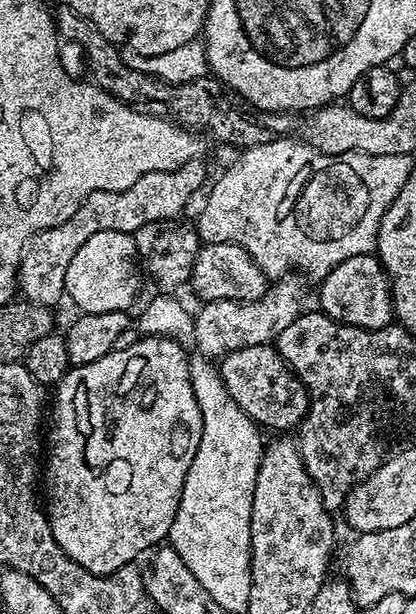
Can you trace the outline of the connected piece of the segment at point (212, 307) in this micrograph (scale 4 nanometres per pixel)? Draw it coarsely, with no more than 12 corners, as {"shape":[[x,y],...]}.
{"shape":[[280,278],[260,300],[209,300],[195,351],[221,358],[275,341],[304,292]]}

